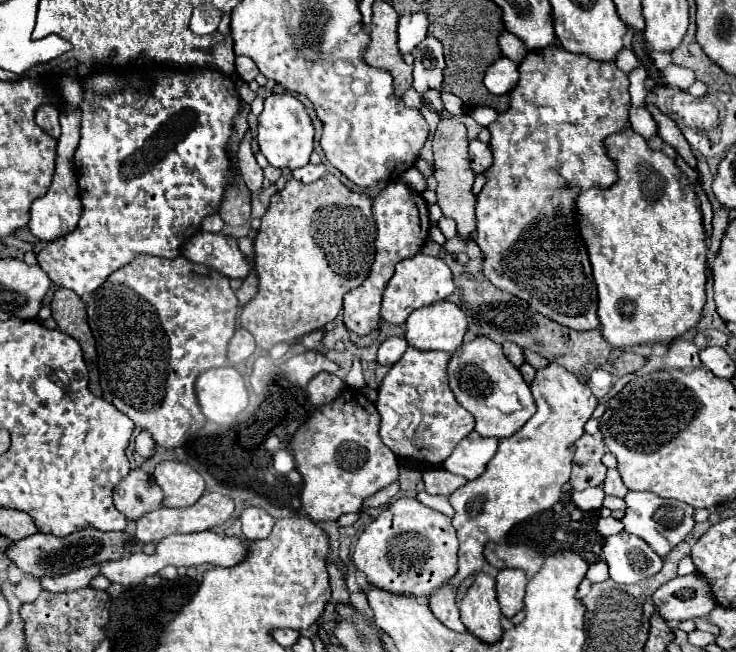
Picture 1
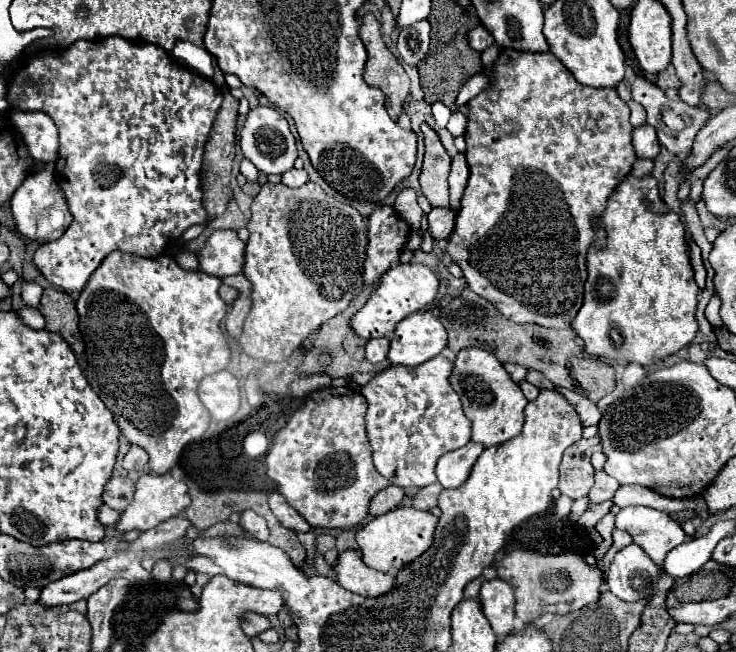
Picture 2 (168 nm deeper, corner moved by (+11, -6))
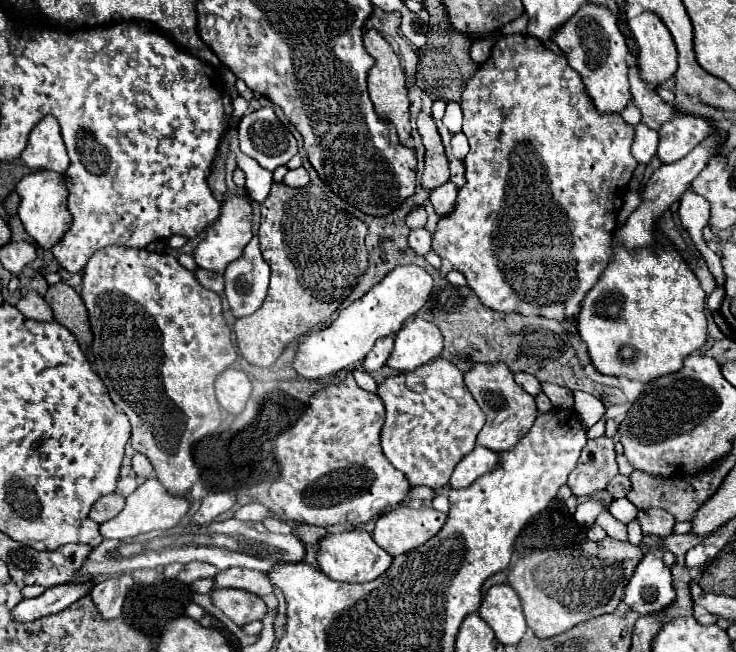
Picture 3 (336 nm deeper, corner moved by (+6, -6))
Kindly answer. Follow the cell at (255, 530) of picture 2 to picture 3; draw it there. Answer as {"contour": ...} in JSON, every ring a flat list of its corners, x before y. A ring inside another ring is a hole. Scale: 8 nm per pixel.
{"contour":[[268,518,268,520,264,520,264,526,266,526,270,532,274,532,274,534,290,534,290,532,292,532,290,524,284,522,284,520,272,520,272,518]]}

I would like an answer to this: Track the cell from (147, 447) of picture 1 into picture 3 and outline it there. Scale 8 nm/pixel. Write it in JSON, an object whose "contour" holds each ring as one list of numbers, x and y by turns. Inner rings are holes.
{"contour":[[134,454,134,458,132,458,132,468,134,468,134,472,136,472,140,478,150,478,152,472,154,472,150,460,148,460,144,454]]}

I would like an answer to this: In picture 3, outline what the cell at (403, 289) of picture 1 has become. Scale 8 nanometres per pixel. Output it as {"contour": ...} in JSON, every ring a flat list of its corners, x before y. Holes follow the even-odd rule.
{"contour":[[414,264,394,268,362,298,354,300,348,308,344,308,330,326,318,332,310,332,304,340,300,340,290,366,302,378,318,380,348,368,348,364,360,362,372,350,378,338,384,336,394,338,402,328,402,324,428,302,430,292,432,292,432,276,424,268]]}

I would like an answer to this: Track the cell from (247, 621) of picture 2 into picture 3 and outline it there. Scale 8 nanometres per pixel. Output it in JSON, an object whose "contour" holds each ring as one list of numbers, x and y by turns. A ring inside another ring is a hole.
{"contour":[[214,588,212,602,238,626,244,626,252,620,262,620,268,612,260,596,254,596,252,592,242,592,238,588]]}

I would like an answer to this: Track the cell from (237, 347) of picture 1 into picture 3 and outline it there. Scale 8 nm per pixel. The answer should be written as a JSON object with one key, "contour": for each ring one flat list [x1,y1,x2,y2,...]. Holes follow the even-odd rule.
{"contour":[[254,236,242,256,228,264,224,272,224,294,236,318,254,314,268,292,270,266,264,262,258,238]]}

